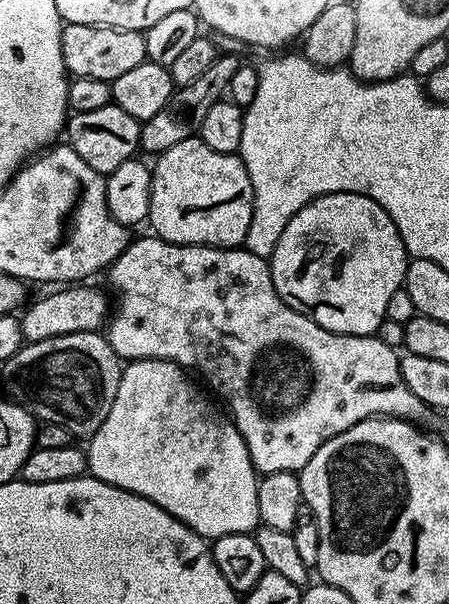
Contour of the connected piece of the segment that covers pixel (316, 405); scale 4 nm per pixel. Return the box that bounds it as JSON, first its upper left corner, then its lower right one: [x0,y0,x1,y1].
[106,233,430,476]

